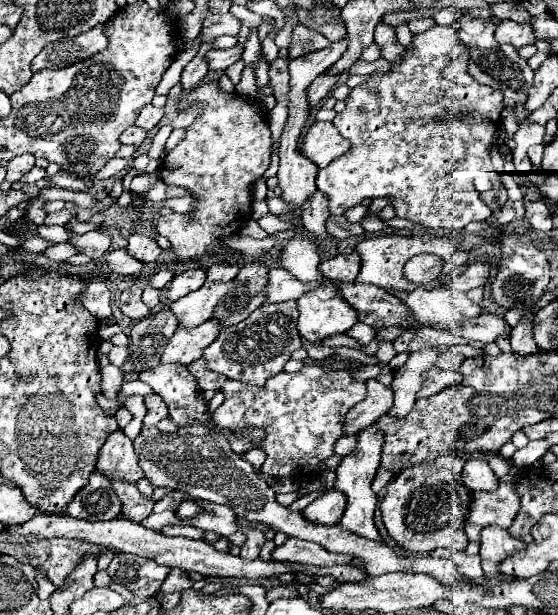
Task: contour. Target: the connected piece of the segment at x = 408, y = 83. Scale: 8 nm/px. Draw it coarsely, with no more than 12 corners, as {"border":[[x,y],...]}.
{"border":[[456,29],[414,35],[334,117],[330,215],[390,199],[462,229],[492,215],[504,93]]}

